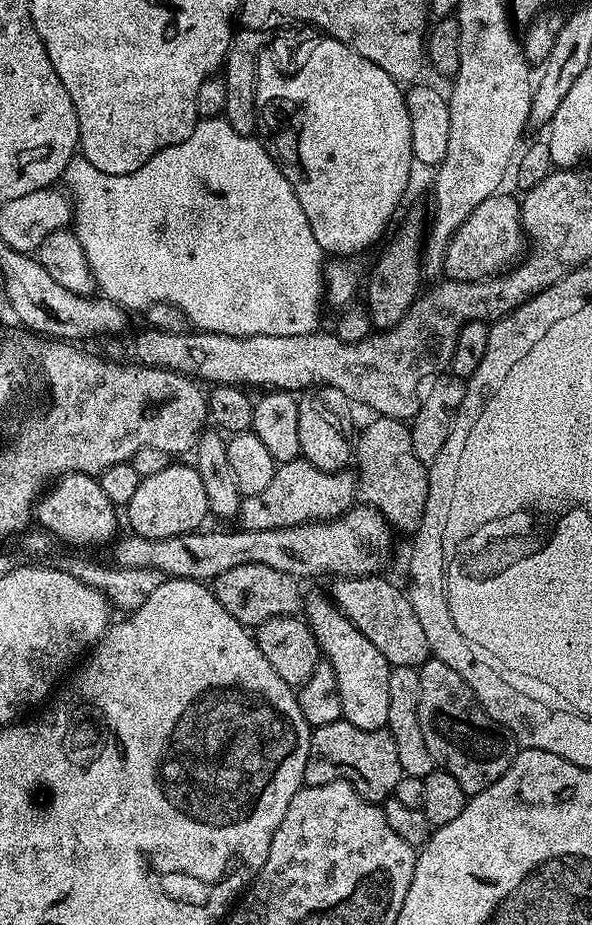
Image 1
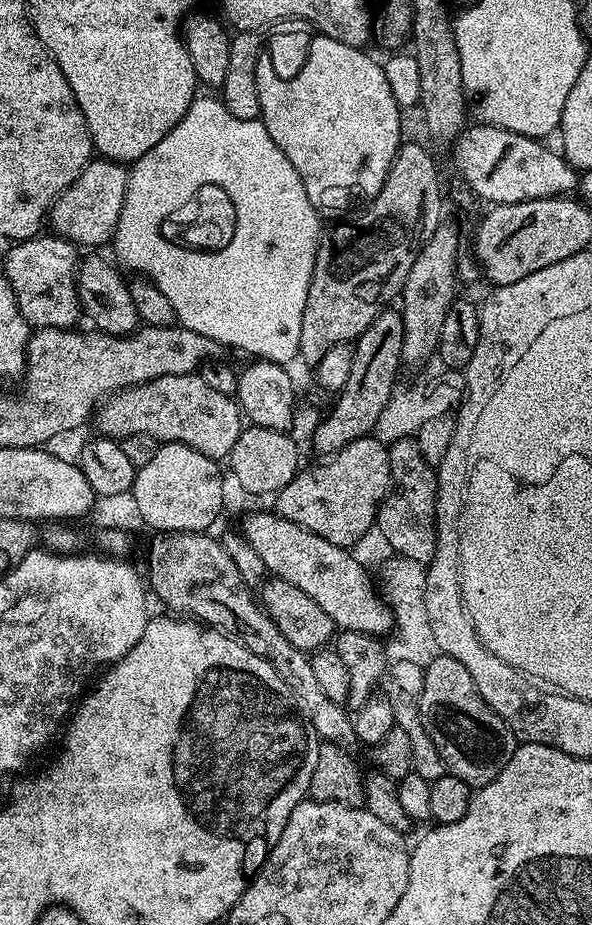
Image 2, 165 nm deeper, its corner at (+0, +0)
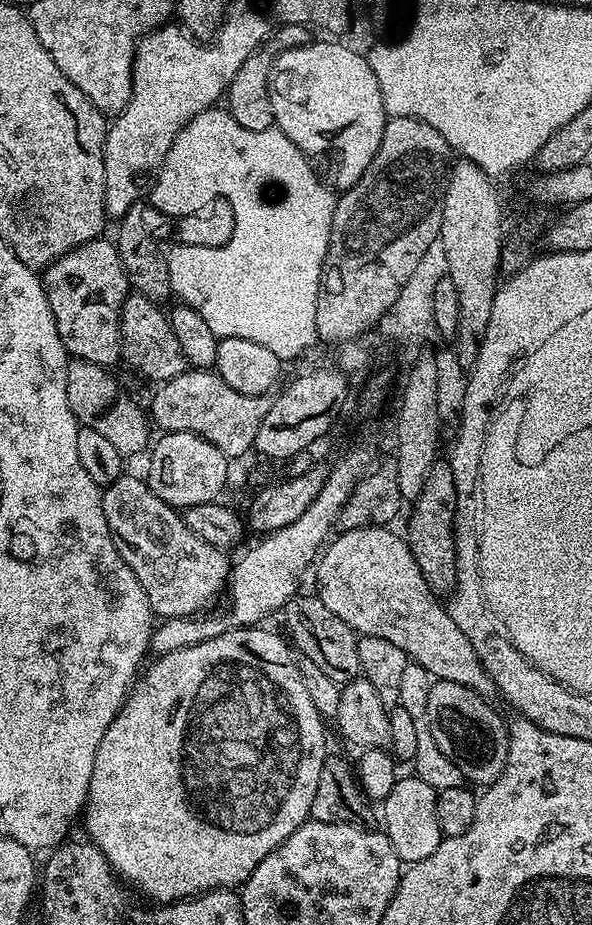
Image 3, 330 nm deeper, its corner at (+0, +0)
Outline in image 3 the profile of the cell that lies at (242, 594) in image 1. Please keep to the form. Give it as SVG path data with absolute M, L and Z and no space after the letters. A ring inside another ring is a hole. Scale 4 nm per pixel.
M297 594L284 605L282 617L288 623L287 635L299 655L310 658L314 666L318 666L325 674L330 674L338 682L357 679L361 675L361 664L358 656L357 633L338 614L326 610L319 595L304 596Z

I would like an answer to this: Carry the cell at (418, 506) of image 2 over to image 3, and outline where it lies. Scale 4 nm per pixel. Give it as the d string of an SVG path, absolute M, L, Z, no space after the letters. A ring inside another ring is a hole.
M437 459L433 464L424 485L422 494L411 505L412 517L408 520L406 539L426 586L430 586L437 597L444 598L456 587L456 551L454 550L454 518L456 517L456 491L454 474L447 459Z

